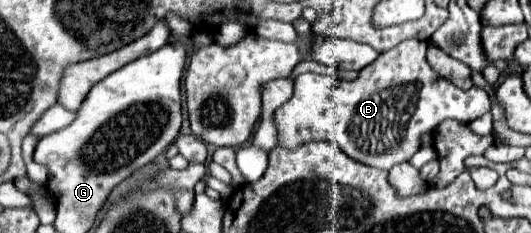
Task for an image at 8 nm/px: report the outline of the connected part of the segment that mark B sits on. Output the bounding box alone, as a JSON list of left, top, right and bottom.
[276,39,490,169]

